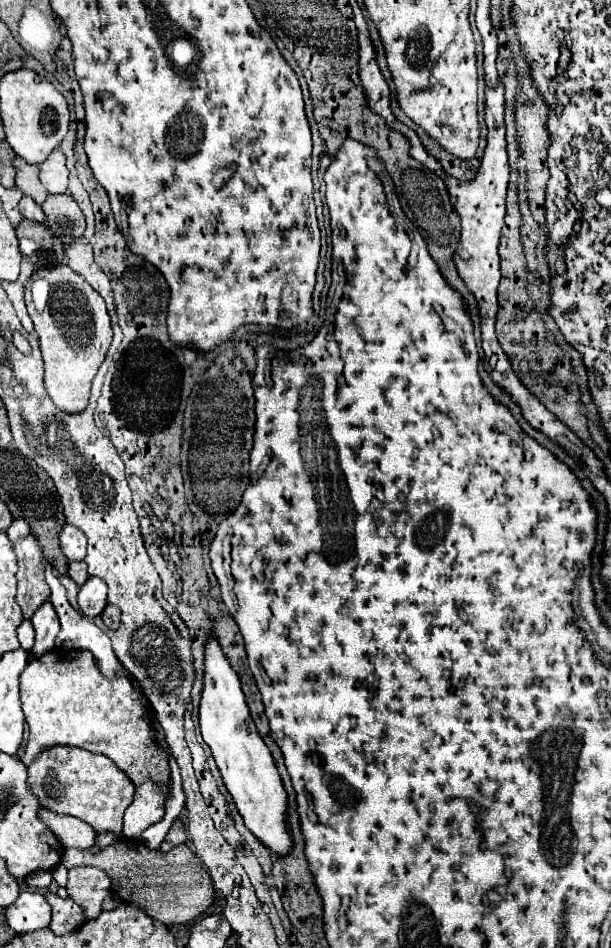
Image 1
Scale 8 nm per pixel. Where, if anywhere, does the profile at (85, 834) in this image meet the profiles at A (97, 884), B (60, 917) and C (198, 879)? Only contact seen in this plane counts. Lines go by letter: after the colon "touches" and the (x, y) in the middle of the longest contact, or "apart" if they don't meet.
A: apart
B: apart
C: touches (77, 848)

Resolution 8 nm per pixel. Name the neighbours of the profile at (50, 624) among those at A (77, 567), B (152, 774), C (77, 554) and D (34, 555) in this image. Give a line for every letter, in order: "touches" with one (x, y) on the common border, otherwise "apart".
A: apart
B: touches (44, 653)
C: apart
D: touches (38, 608)

